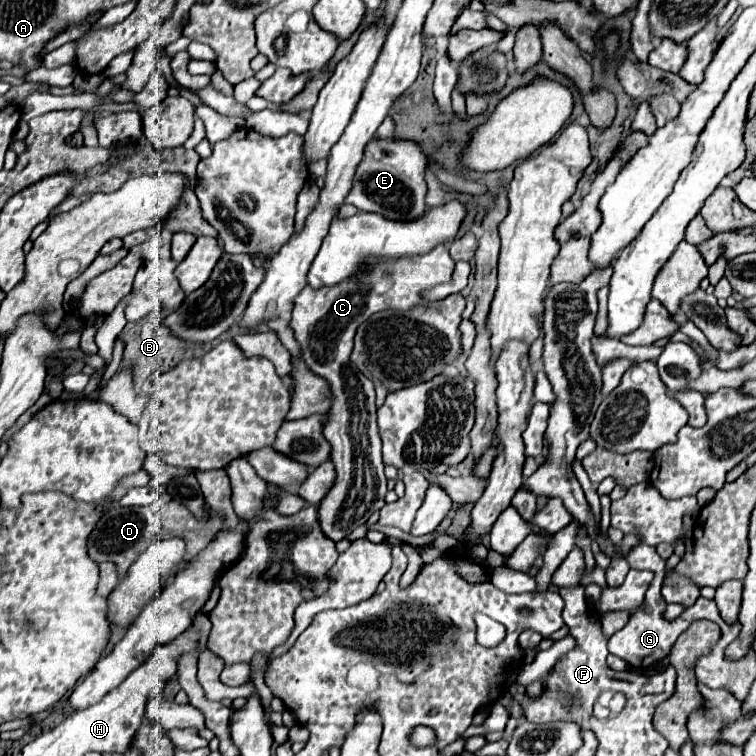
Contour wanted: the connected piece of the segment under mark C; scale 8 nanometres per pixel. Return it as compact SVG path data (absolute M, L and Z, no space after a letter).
M438 245L428 255L420 255L420 259L376 263L376 267L370 267L368 271L362 271L354 279L348 279L336 287L312 289L306 285L294 301L290 327L302 349L304 363L310 367L310 371L324 377L334 393L334 403L328 411L330 417L324 435L332 443L330 459L336 463L338 477L318 507L322 531L332 541L348 537L358 525L366 523L372 513L386 505L386 477L376 427L374 385L350 365L354 333L376 311L408 311L410 307L418 305L428 307L430 301L426 301L422 293L436 285L452 283L452 273L454 261L448 253L448 247Z

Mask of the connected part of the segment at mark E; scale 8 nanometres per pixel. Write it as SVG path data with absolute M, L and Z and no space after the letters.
M372 139L366 149L364 149L364 157L356 169L354 175L354 183L352 183L352 191L346 195L344 203L354 203L360 211L376 211L382 215L388 215L388 219L400 219L400 217L408 217L414 219L416 215L422 215L426 211L426 203L424 203L424 195L426 195L426 155L422 153L422 149L418 147L418 143L406 141L402 143L400 139Z

